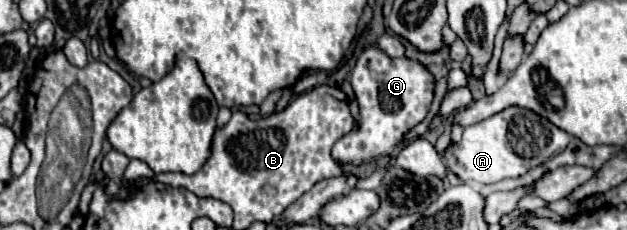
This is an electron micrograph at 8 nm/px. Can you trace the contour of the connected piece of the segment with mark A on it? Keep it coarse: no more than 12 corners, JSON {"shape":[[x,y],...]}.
{"shape":[[510,106],[444,154],[468,184],[524,176],[570,134]]}

